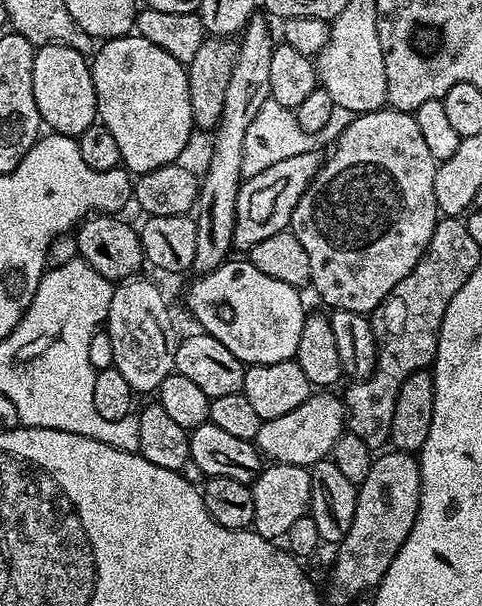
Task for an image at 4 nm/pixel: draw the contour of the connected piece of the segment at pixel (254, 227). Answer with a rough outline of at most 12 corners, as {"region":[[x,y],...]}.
{"region":[[314,150],[242,183],[233,243],[255,247],[293,223],[323,163]]}

